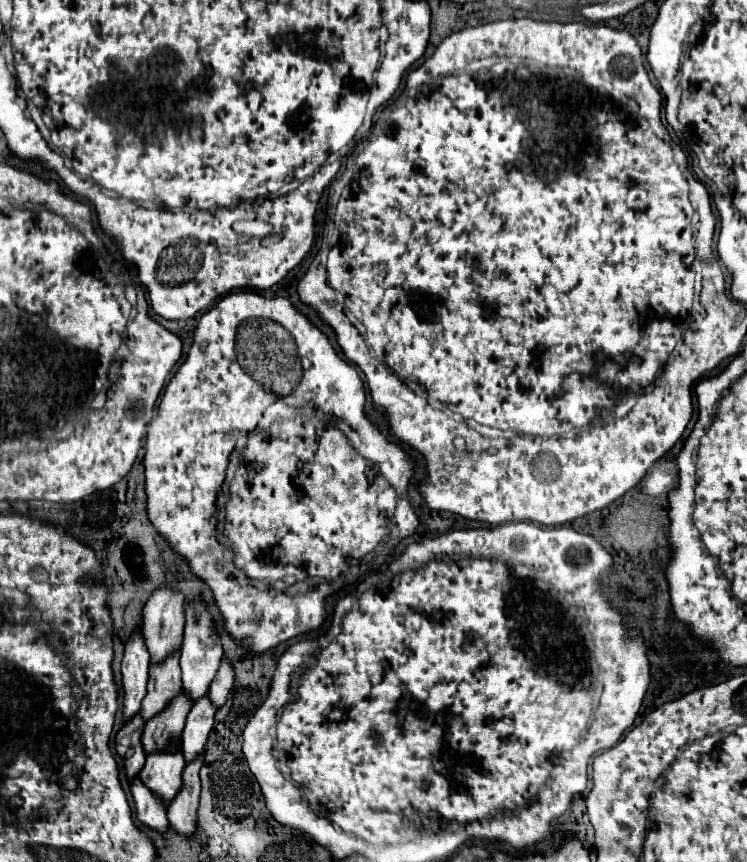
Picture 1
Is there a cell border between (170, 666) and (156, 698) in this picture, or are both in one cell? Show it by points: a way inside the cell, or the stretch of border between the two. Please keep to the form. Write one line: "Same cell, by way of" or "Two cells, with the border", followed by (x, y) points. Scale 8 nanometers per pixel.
Same cell, by way of (157, 697)

